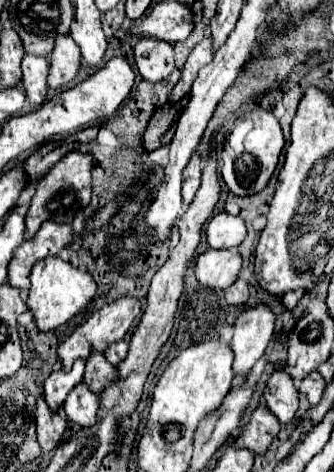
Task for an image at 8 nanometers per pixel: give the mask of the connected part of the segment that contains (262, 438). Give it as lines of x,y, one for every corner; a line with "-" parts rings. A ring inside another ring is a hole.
260,405
252,413
250,423
244,427
240,437
234,441
234,447
248,449
254,455
264,455
270,449
272,441
276,439
280,431
278,427
280,427
280,421
264,405

